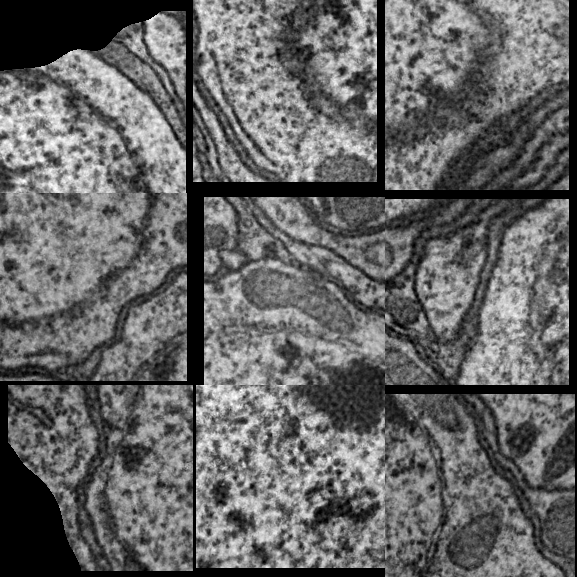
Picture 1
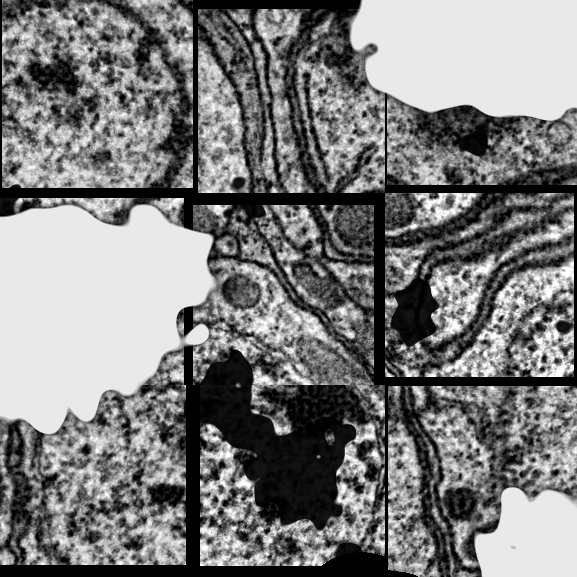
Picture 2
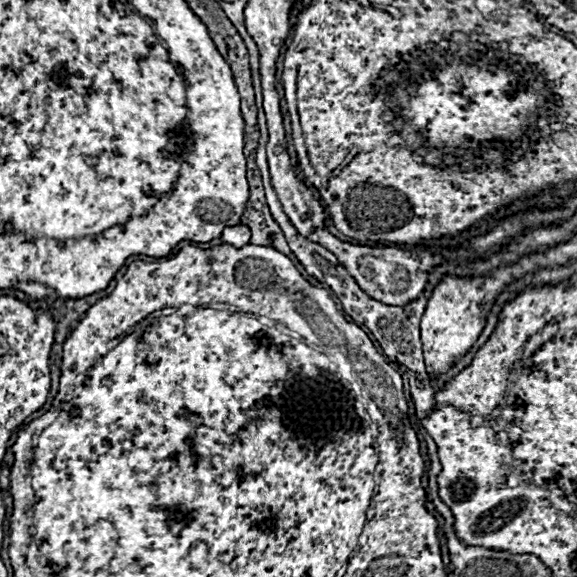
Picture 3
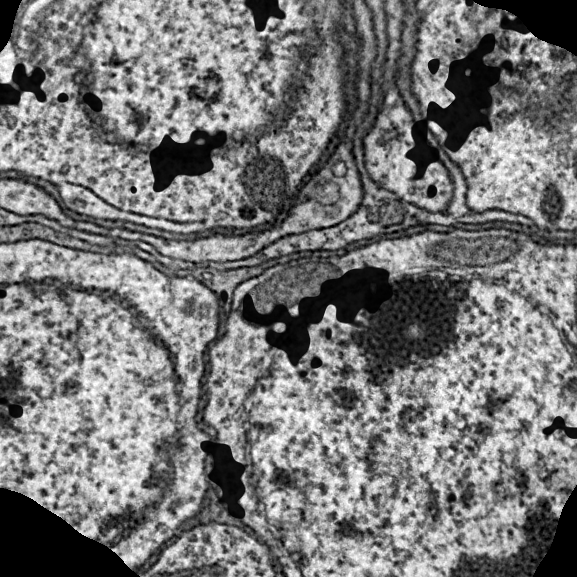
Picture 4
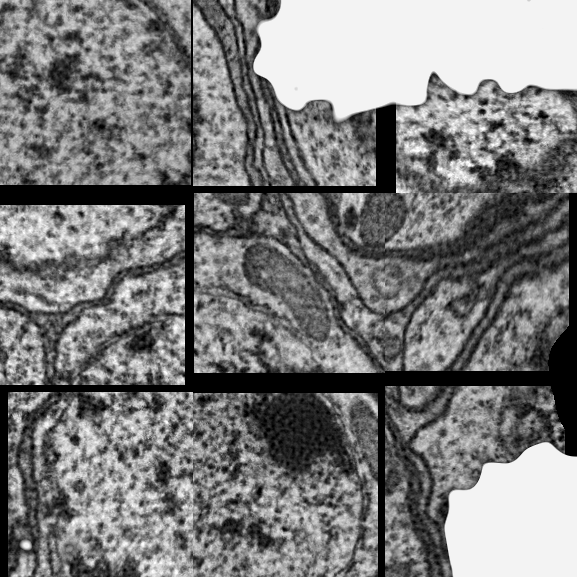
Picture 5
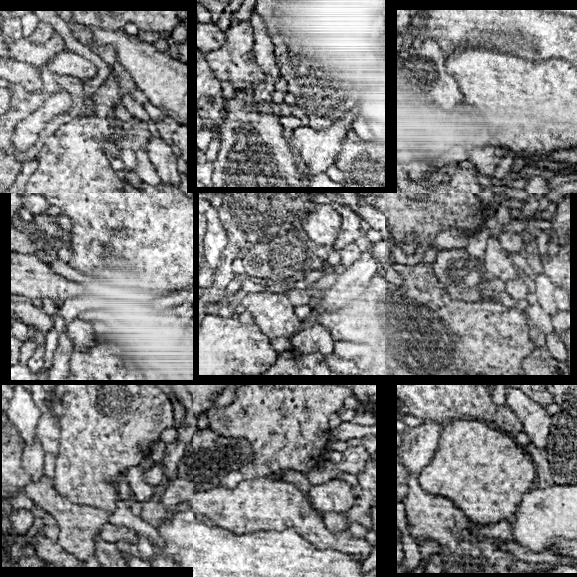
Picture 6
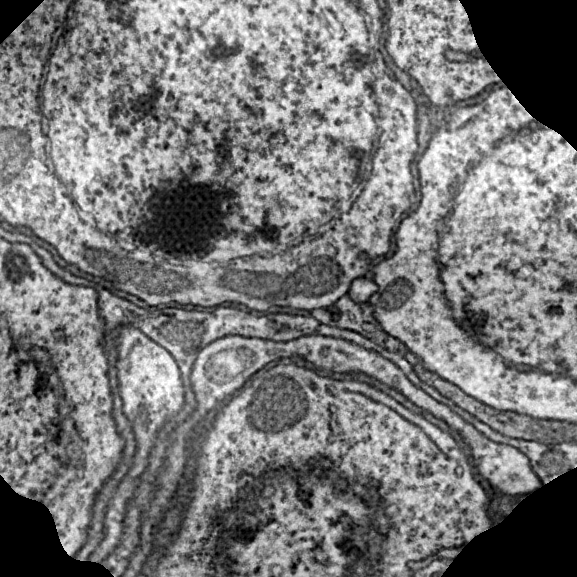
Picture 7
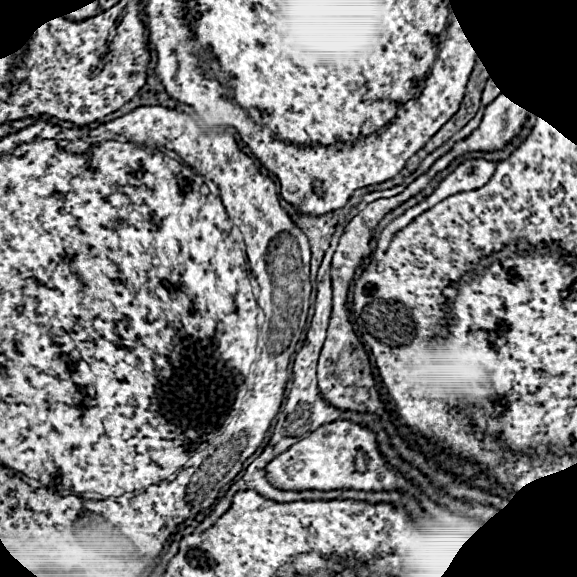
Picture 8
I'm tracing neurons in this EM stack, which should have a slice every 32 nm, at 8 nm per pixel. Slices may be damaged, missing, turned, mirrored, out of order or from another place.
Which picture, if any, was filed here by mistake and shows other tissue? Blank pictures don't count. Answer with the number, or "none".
6

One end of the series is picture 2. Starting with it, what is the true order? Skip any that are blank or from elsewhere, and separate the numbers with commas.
2, 3, 7, 1, 5, 8, 4

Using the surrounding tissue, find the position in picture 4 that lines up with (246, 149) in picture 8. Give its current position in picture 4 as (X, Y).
(202, 395)

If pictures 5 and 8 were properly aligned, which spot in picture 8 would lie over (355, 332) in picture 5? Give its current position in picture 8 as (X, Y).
(293, 377)

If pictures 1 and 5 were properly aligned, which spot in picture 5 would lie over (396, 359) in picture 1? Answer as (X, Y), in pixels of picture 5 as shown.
(361, 409)

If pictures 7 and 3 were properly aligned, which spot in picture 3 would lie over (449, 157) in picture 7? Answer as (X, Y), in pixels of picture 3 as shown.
(75, 270)

